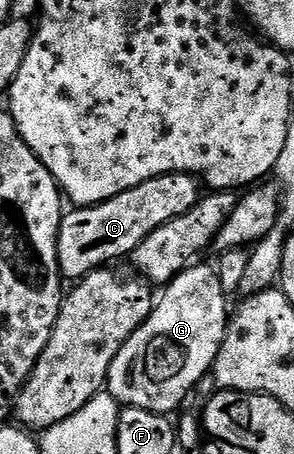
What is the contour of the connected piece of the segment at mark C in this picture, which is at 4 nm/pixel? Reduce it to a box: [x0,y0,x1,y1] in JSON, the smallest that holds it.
[58,172,202,282]

